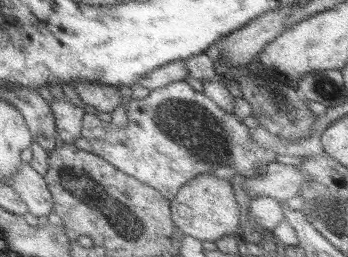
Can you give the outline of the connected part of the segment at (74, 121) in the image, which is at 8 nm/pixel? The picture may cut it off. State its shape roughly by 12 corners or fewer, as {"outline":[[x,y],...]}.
{"outline":[[65,96],[48,104],[56,137],[65,144],[79,138],[84,114]]}

